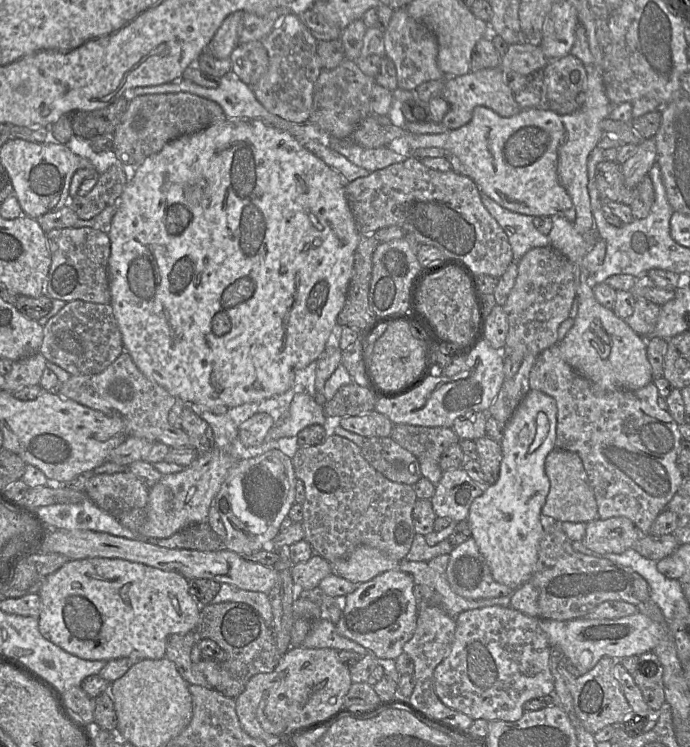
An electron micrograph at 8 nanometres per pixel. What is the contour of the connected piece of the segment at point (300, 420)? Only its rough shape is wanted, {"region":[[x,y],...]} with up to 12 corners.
{"region":[[296,393],[264,442],[296,437],[325,422],[323,407]]}

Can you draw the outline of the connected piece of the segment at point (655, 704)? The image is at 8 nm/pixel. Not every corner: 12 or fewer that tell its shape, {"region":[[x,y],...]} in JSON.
{"region":[[653,652],[639,656],[633,678],[652,711],[666,704],[663,667]]}

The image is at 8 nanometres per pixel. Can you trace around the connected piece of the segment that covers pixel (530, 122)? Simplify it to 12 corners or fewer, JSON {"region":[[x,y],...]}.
{"region":[[601,67],[574,113],[410,134],[455,155],[481,193],[594,231],[588,158],[610,116]]}

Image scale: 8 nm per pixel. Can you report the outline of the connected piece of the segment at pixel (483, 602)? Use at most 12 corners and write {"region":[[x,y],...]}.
{"region":[[449,555],[402,560],[398,569],[422,588],[420,606],[461,612],[500,605],[510,596],[467,599],[446,576]]}

